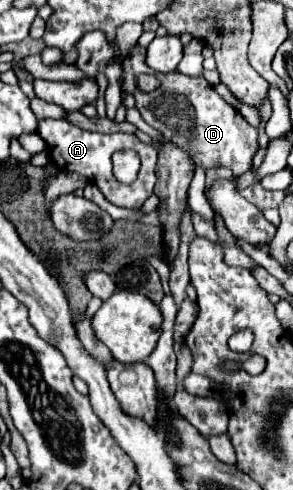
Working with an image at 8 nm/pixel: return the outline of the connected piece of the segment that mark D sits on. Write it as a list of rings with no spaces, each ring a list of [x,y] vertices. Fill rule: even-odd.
[[[139,46],[131,48],[129,56],[123,60],[123,70],[123,90],[137,98],[135,106],[143,120],[159,130],[167,142],[175,142],[179,148],[185,148],[189,156],[193,156],[195,168],[203,168],[205,172],[211,168],[229,168],[233,176],[241,176],[253,168],[253,156],[259,148],[257,128],[235,112],[235,108],[229,106],[203,76],[189,78],[179,72],[157,74],[145,64],[145,50]],[[135,74],[155,74],[161,80],[161,86],[153,92],[139,90],[135,84]]]

